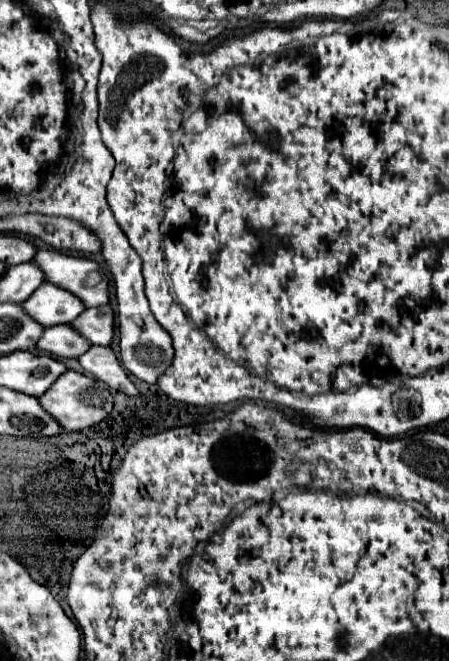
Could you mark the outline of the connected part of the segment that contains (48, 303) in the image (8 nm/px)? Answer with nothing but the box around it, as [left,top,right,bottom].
[22,283,84,327]

